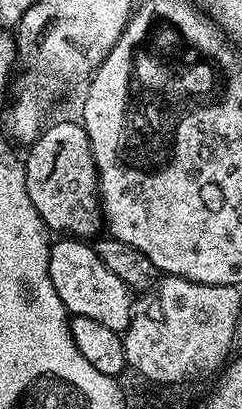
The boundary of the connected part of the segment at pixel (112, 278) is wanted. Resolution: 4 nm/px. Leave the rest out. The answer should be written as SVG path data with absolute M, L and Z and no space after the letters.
M81 239L54 240L49 246L49 278L59 299L73 317L95 319L95 323L103 323L103 327L111 327L111 331L124 334L129 320L133 318L134 294L125 286L123 279L119 279L119 275L114 275L107 267L107 263L103 263L103 259L99 259L96 248L92 244Z

